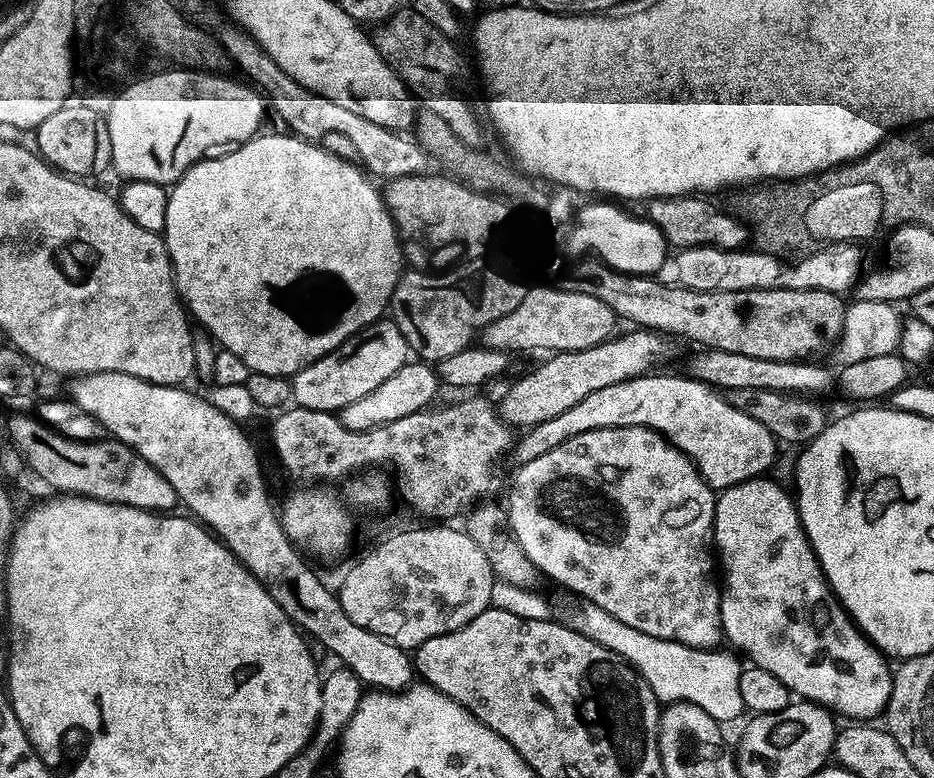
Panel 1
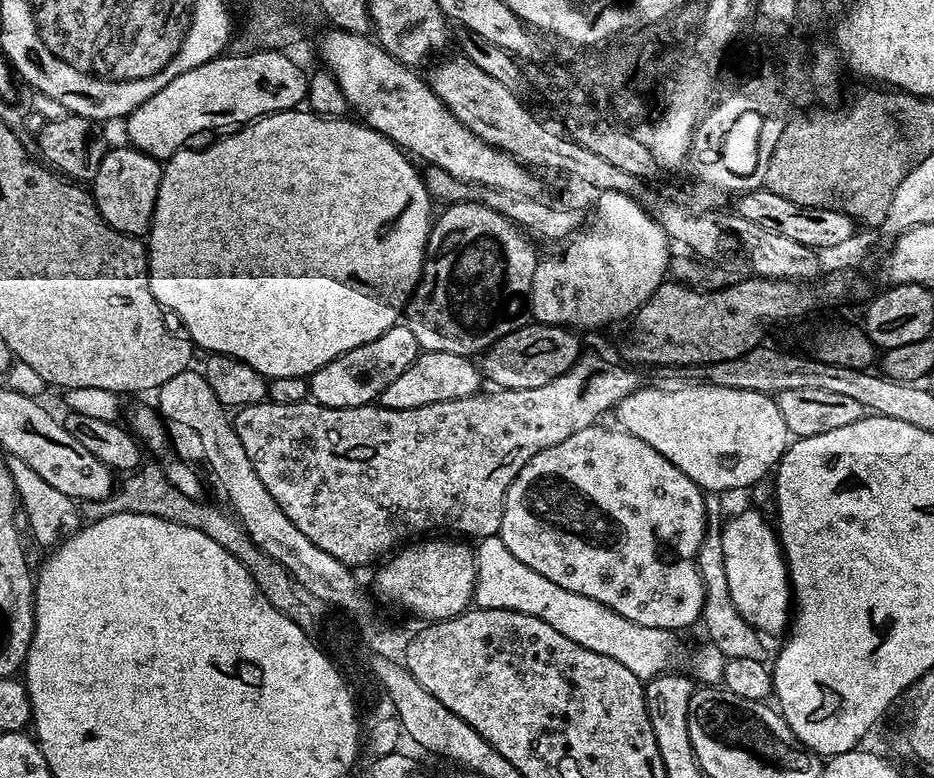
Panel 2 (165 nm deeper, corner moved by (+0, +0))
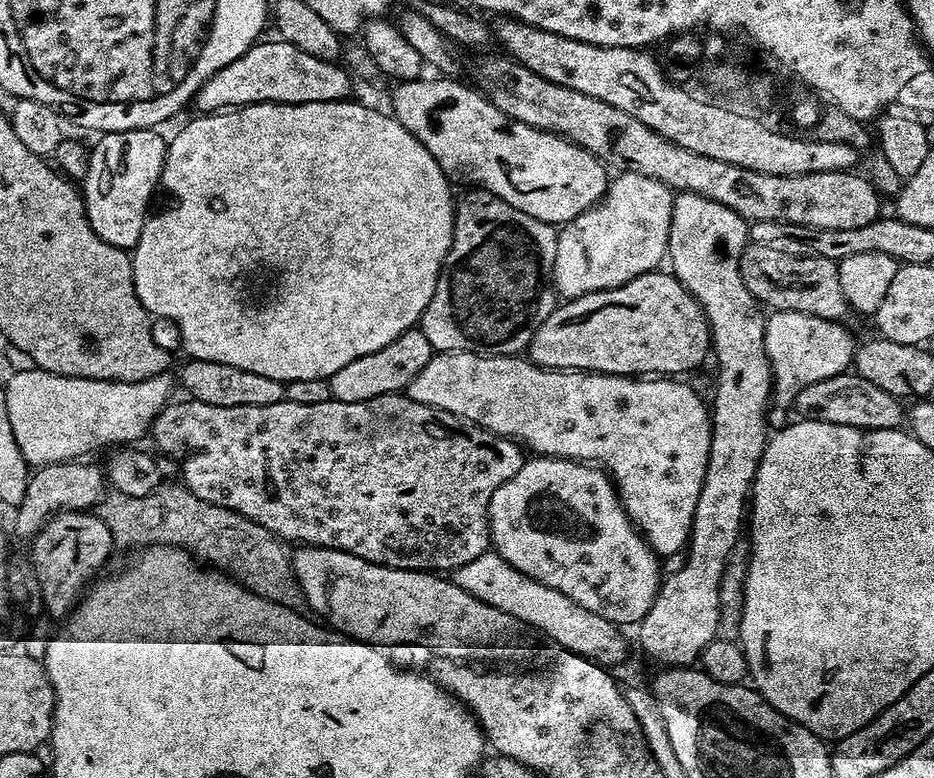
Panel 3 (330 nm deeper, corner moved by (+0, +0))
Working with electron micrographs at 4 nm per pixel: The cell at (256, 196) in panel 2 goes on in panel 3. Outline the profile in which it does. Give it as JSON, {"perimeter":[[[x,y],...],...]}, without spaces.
{"perimeter":[[[352,98],[305,104],[248,104],[244,108],[196,114],[173,140],[167,141],[168,156],[160,184],[163,191],[165,188],[176,199],[176,205],[157,216],[156,213],[149,215],[130,255],[134,290],[142,306],[153,317],[161,316],[176,323],[180,340],[191,359],[222,362],[226,366],[238,366],[238,370],[250,370],[285,382],[298,378],[327,380],[342,370],[346,362],[382,350],[382,346],[394,342],[394,338],[408,328],[419,325],[420,315],[430,298],[434,298],[434,286],[454,234],[453,185],[442,166],[438,166],[434,154],[430,154],[406,126],[399,124],[395,116],[384,112],[355,104]]]}

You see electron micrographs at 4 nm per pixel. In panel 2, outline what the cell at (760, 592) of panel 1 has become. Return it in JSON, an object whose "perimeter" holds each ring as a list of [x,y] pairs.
{"perimeter":[[[763,511],[740,512],[721,530],[722,551],[726,564],[727,585],[738,614],[761,633],[783,633],[790,624],[790,609],[794,593],[788,579],[788,566],[784,563],[784,550],[775,527],[768,525]]]}

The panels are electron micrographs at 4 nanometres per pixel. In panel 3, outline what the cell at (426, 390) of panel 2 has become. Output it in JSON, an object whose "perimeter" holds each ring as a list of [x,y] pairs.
{"perimeter":[[[437,352],[422,366],[418,374],[408,383],[406,395],[414,402],[422,402],[422,406],[434,406],[438,410],[446,410],[450,414],[476,424],[479,428],[490,430],[499,436],[506,436],[515,440],[529,453],[536,456],[557,456],[563,460],[578,460],[591,462],[602,466],[612,478],[616,492],[620,496],[626,514],[632,520],[637,532],[644,541],[652,547],[657,557],[663,558],[675,552],[682,552],[688,542],[688,535],[692,532],[694,522],[694,506],[698,506],[698,494],[702,490],[702,482],[706,478],[706,466],[710,454],[710,438],[712,437],[712,418],[709,405],[691,388],[683,384],[680,378],[637,378],[634,376],[608,376],[604,372],[563,372],[553,368],[540,368],[523,355],[515,356],[480,356],[476,352]]]}

